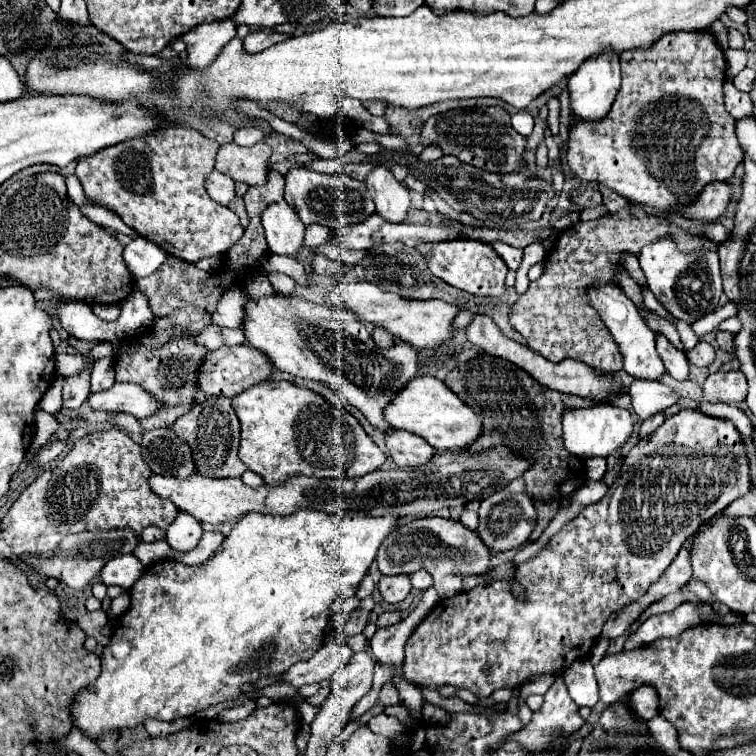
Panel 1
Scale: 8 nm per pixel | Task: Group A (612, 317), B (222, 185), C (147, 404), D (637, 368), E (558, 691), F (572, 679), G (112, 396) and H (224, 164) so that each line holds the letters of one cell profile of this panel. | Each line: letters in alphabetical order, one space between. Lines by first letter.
A D
B
C G
E
F
H

